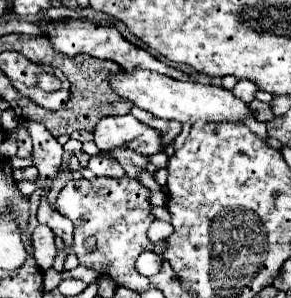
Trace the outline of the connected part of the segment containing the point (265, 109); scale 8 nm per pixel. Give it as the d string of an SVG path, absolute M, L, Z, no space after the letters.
M251 101L249 103L249 107L255 111L255 117L257 117L257 121L269 121L271 117L275 117L273 115L273 111L271 111L271 105L269 103L261 103L261 101Z

